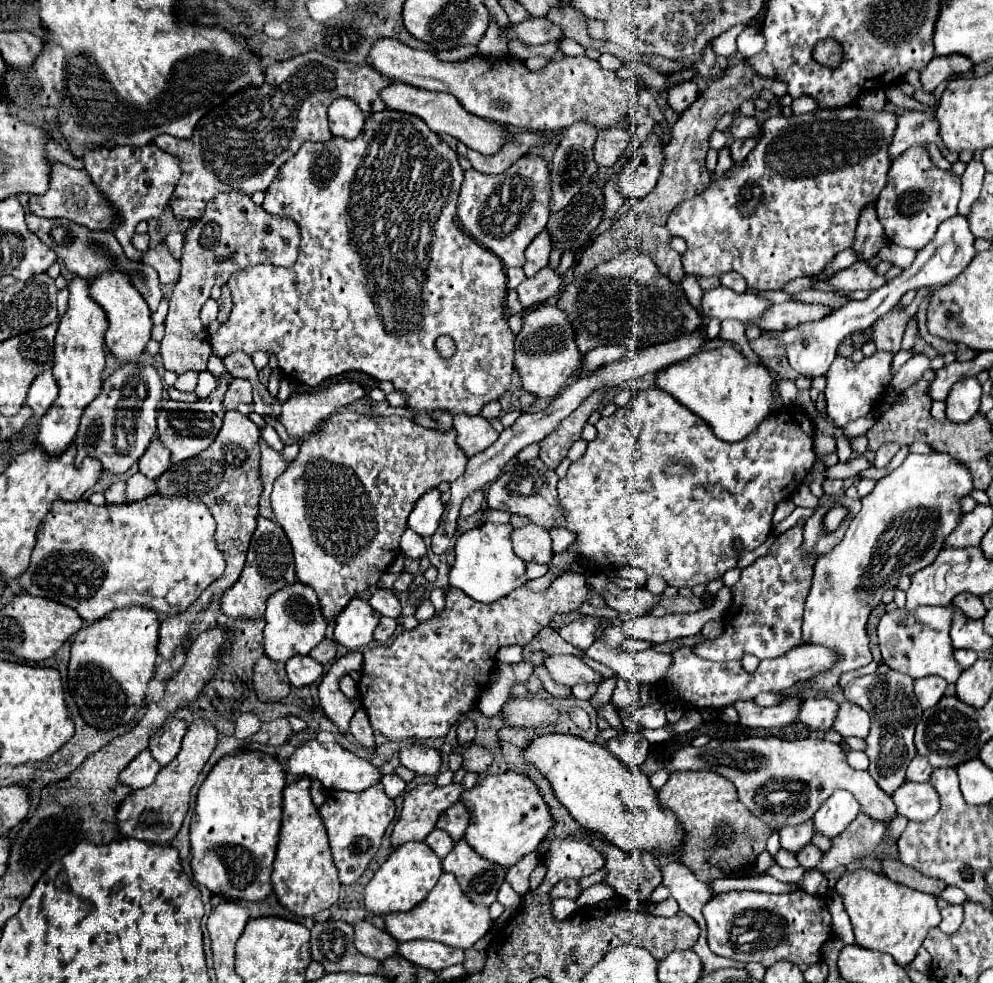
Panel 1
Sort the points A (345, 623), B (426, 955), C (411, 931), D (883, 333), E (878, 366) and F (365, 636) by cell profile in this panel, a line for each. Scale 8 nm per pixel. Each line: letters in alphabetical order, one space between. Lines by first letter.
A F
B
C
D
E

